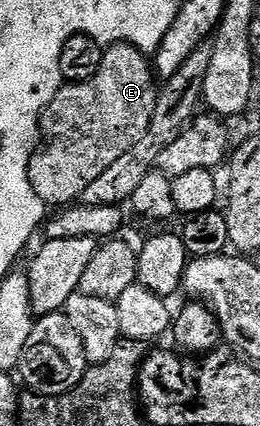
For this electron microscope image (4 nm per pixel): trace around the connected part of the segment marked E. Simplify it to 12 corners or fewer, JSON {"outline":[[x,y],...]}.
{"outline":[[123,43],[40,114],[45,206],[83,198],[146,135],[153,62]]}

